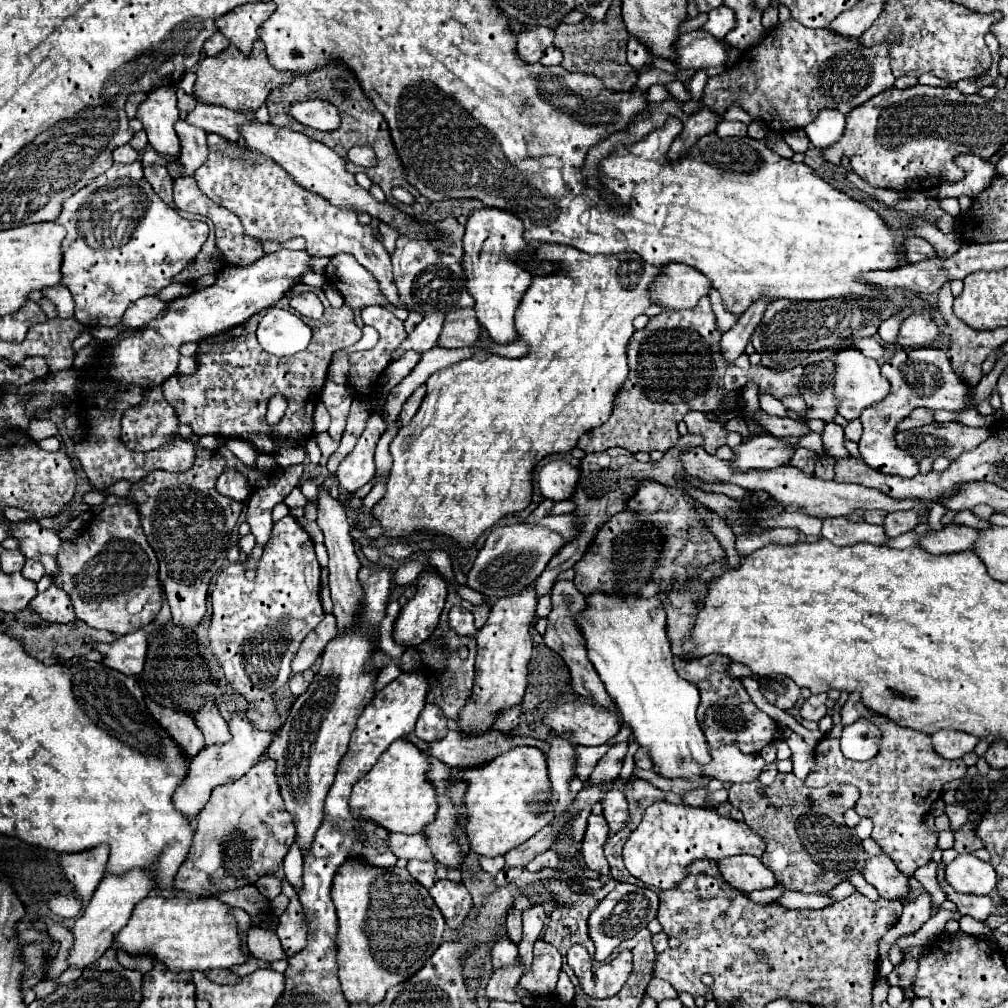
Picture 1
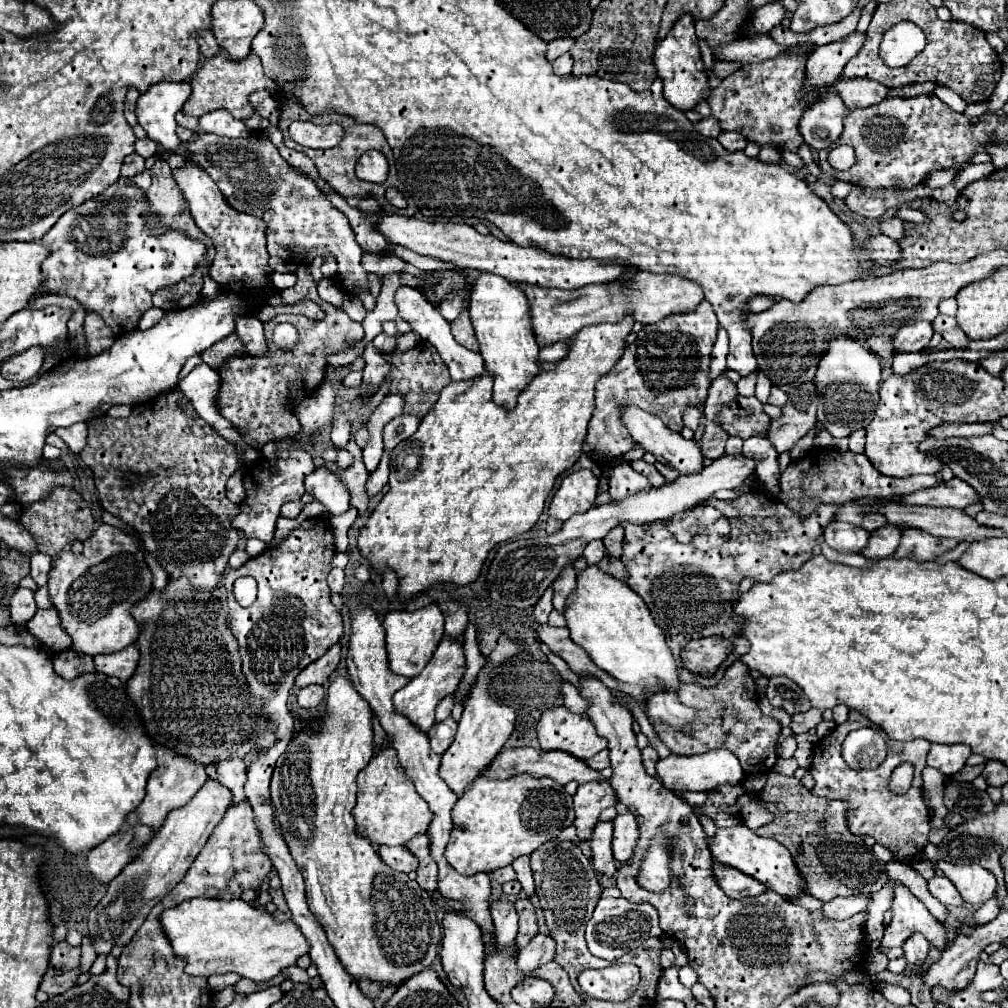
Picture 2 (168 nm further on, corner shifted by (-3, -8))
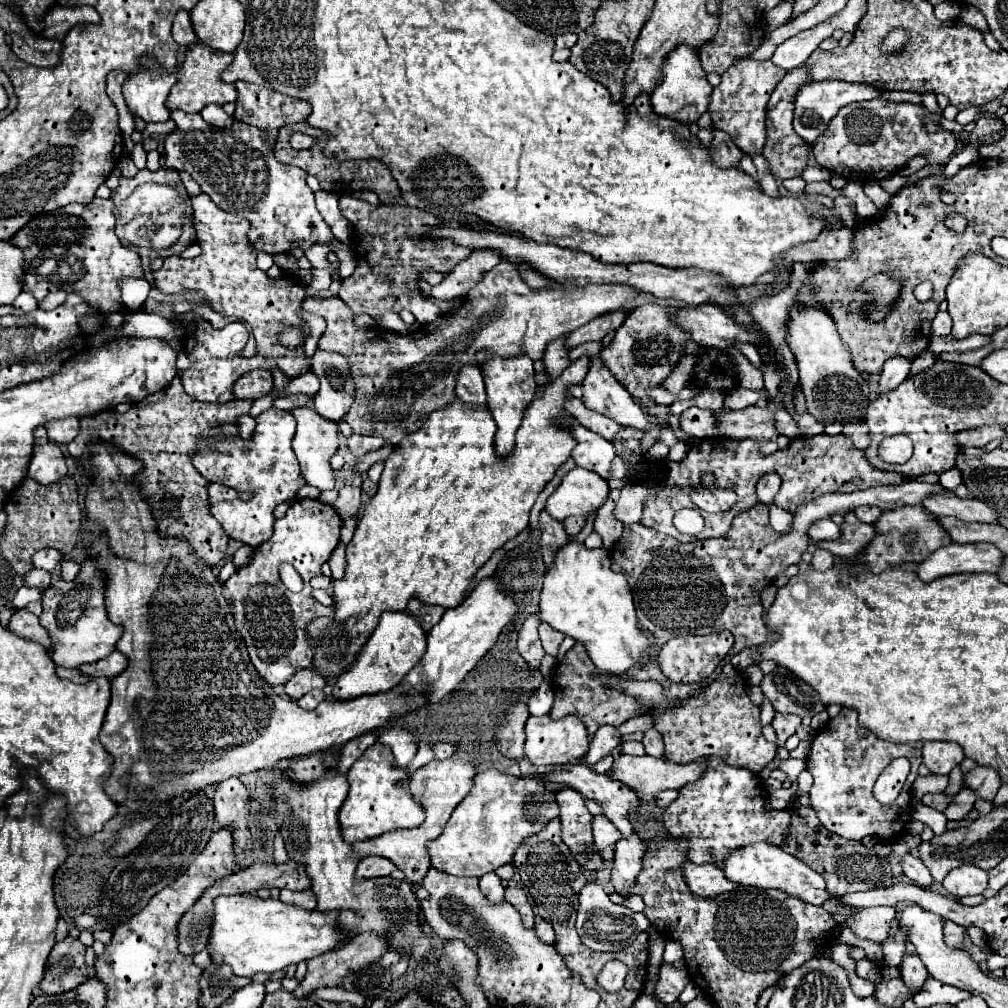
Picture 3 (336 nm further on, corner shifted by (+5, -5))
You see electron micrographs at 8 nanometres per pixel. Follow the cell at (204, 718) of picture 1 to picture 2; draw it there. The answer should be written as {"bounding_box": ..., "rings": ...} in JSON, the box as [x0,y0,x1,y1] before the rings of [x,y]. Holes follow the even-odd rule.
{"bounding_box":[207,759,245,803],"rings":[[[225,759],[219,763],[209,763],[207,767],[207,775],[217,779],[219,783],[223,783],[225,787],[231,789],[233,793],[233,803],[241,803],[245,799],[243,793],[243,785],[245,785],[245,763],[243,759]]]}

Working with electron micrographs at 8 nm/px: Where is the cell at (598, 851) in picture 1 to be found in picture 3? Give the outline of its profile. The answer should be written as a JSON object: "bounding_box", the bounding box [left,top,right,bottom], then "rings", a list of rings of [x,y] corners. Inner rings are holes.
{"bounding_box":[593,814,621,862],"rings":[[[603,814],[593,818],[593,836],[595,836],[595,844],[599,848],[599,854],[611,862],[613,860],[613,852],[615,852],[615,844],[621,840],[619,830],[611,824],[611,820],[607,820]]]}

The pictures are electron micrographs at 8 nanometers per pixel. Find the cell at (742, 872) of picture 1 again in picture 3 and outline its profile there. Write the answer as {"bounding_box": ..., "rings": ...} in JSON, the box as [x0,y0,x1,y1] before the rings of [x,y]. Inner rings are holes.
{"bounding_box":[681,862,737,898],"rings":[[[685,862],[681,868],[683,868],[683,878],[685,878],[689,890],[697,896],[711,898],[711,896],[731,892],[737,888],[737,884],[729,882],[717,866],[711,866],[711,864],[695,866],[691,862]]]}

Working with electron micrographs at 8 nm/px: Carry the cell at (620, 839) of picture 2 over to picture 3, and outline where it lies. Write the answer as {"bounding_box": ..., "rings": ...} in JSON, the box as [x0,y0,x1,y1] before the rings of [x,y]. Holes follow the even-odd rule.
{"bounding_box":[611,834,647,896],"rings":[[[631,834],[631,838],[621,838],[617,842],[615,860],[611,868],[611,882],[619,896],[627,896],[637,884],[637,874],[643,868],[645,850],[647,846],[637,834]]]}

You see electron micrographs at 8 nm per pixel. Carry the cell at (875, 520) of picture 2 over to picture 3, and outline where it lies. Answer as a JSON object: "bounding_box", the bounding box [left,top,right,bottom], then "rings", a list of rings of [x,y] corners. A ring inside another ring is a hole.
{"bounding_box":[855,506,881,524],"rings":[[[859,506],[859,508],[855,508],[855,514],[859,516],[859,520],[861,520],[861,522],[873,524],[873,522],[875,522],[875,518],[879,518],[881,508],[875,508],[875,506]]]}

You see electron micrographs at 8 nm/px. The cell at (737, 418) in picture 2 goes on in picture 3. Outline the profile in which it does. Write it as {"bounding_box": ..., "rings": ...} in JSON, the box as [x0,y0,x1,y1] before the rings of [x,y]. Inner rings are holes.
{"bounding_box":[679,408,715,438],"rings":[[[687,408],[679,416],[679,426],[683,432],[695,438],[715,438],[715,410],[701,410],[701,408]]]}

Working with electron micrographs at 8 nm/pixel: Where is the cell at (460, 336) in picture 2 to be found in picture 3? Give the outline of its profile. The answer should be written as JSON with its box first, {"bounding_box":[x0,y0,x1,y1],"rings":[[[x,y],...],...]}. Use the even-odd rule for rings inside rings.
{"bounding_box":[303,260,637,446],"rings":[[[501,260],[467,294],[461,308],[441,314],[435,322],[415,330],[415,356],[413,332],[395,334],[381,326],[357,328],[353,324],[355,314],[337,296],[307,296],[303,310],[323,316],[327,322],[319,348],[339,352],[351,362],[357,394],[343,420],[355,434],[381,436],[397,446],[401,438],[411,432],[413,418],[417,432],[429,414],[443,410],[457,398],[455,378],[463,366],[483,366],[491,356],[529,356],[531,360],[541,360],[545,346],[561,334],[569,334],[601,314],[619,308],[633,310],[637,294],[635,288],[619,284],[529,290],[517,268],[511,266],[511,262]]]}

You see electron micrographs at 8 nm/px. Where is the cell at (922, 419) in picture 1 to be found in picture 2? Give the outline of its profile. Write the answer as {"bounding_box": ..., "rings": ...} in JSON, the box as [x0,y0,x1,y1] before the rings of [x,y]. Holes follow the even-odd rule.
{"bounding_box":[931,423,991,439],"rings":[[[943,423],[933,427],[931,437],[947,439],[947,437],[979,437],[991,433],[991,423]]]}

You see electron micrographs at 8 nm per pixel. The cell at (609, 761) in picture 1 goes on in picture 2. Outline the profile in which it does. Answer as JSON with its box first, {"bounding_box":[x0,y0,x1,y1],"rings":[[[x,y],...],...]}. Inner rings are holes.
{"bounding_box":[573,781,617,841],"rings":[[[591,781],[577,787],[577,793],[573,795],[573,803],[575,803],[575,815],[577,815],[575,819],[577,837],[583,837],[583,841],[589,841],[599,813],[615,805],[617,797],[609,781]]]}

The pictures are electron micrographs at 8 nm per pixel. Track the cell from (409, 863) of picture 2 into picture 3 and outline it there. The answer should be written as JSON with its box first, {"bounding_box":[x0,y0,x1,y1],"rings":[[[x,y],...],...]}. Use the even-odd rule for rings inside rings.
{"bounding_box":[355,856,395,882],"rings":[[[369,856],[363,858],[357,866],[355,872],[355,880],[363,882],[367,878],[379,878],[379,876],[389,876],[395,870],[395,864],[387,858],[379,858],[379,856]]]}

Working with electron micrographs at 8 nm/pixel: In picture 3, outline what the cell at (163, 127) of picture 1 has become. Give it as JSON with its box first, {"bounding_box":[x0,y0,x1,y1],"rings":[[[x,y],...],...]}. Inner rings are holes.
{"bounding_box":[123,56,177,122],"rings":[[[143,56],[139,58],[139,70],[135,74],[129,74],[125,84],[123,84],[123,96],[127,102],[127,108],[143,118],[145,122],[167,122],[169,120],[169,110],[165,108],[165,100],[169,96],[169,90],[177,82],[175,74],[163,72],[159,68],[159,62],[153,56]]]}

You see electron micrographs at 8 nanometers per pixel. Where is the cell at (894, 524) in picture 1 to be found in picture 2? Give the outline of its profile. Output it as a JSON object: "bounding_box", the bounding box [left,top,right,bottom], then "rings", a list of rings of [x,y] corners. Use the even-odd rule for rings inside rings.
{"bounding_box":[863,525,903,559],"rings":[[[883,525],[881,529],[871,533],[871,541],[867,543],[867,549],[863,549],[865,557],[877,557],[877,559],[885,559],[891,557],[895,553],[895,549],[899,547],[903,529],[895,527],[895,525]]]}

